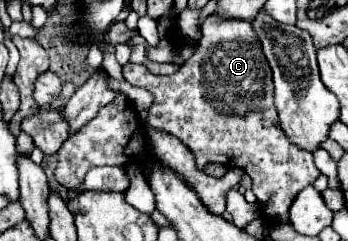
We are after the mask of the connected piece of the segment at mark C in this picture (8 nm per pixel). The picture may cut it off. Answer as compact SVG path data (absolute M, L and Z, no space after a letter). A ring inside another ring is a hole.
M207 17L201 27L201 41L197 53L181 65L175 75L157 77L145 65L127 63L123 67L123 77L137 87L145 87L153 93L155 103L149 109L147 125L155 131L169 133L177 137L189 151L195 155L197 169L201 171L207 163L221 163L221 159L229 159L229 167L239 167L249 173L253 181L253 193L261 203L263 217L267 221L289 223L289 207L297 193L315 183L319 177L319 169L313 163L311 153L303 153L303 149L295 149L283 137L283 129L279 129L279 117L273 103L273 77L271 67L263 55L259 35L253 25L247 21L215 21L215 17Z

